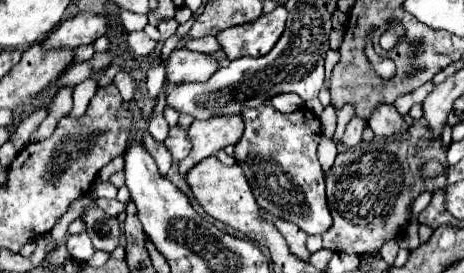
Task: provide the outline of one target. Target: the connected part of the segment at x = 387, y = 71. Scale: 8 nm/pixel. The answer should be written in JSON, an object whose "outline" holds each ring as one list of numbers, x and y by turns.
{"outline":[[371,44,367,46,365,54,367,54,367,58,369,58,369,62,371,62,371,66,373,66,373,70,375,70,375,74,377,74,379,78,391,80,391,78,395,76,395,64,389,64,389,58,377,56,377,54,373,52,373,46,371,46]]}

